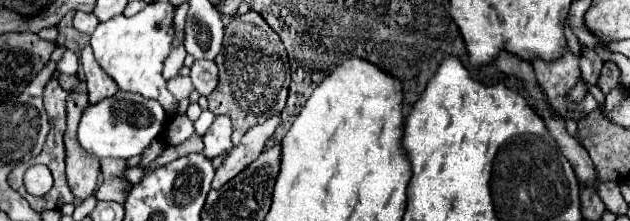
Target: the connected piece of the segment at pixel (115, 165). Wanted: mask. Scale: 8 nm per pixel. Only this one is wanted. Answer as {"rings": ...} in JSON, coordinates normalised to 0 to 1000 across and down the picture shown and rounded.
{"rings":[[[163,724],[160,733],[160,778],[167,787],[167,824],[151,869],[154,905],[198,914],[198,887],[208,833],[195,805],[195,769],[198,769],[198,724]]]}

